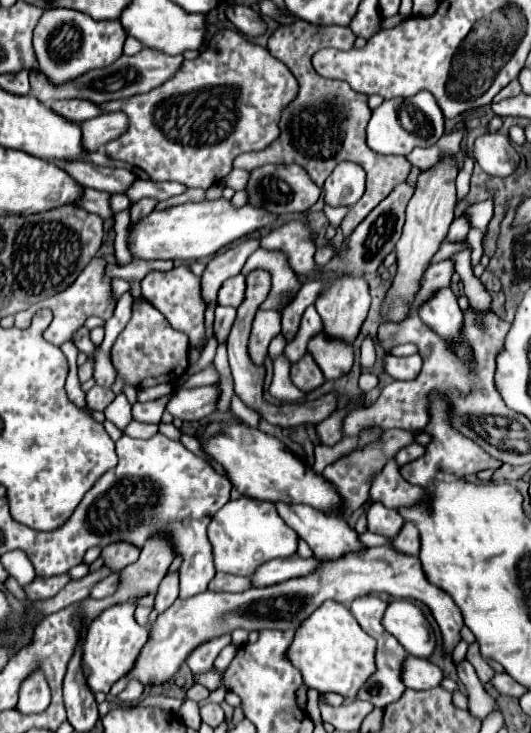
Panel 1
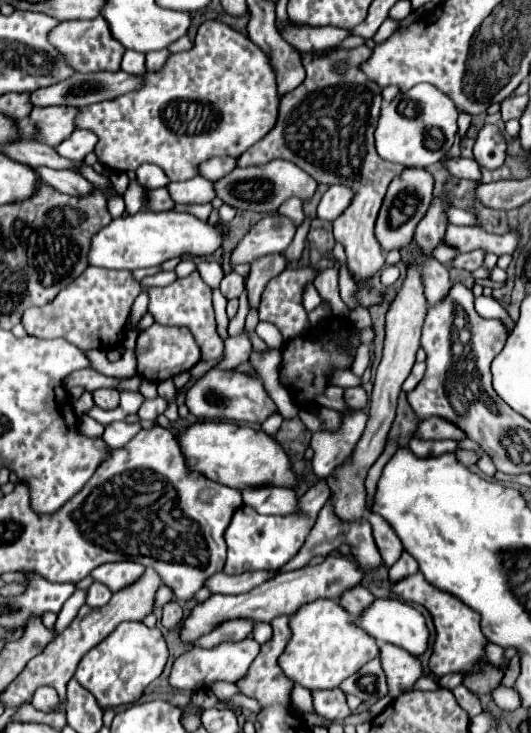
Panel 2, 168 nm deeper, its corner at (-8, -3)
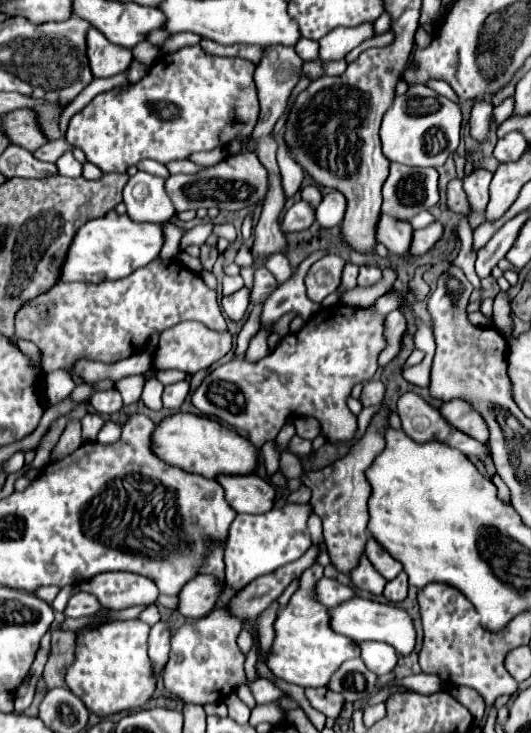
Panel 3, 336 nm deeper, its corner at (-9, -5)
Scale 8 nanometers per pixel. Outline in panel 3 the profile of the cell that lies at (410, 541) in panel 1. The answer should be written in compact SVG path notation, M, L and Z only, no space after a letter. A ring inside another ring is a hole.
M401 572L397 578L389 580L387 586L385 586L383 596L391 602L401 602L407 596L407 574Z

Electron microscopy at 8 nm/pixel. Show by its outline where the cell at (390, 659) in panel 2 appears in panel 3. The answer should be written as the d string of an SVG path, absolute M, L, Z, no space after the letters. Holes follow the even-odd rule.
M369 642L369 644L359 644L359 648L361 648L363 662L377 676L385 676L393 672L393 668L397 666L397 652L389 644Z

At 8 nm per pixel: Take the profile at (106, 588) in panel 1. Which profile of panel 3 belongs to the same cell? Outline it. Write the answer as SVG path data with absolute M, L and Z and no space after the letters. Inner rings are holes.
M77 592L71 596L67 608L65 608L65 616L67 618L83 618L83 616L93 616L101 610L101 604L97 602L97 598L89 592Z

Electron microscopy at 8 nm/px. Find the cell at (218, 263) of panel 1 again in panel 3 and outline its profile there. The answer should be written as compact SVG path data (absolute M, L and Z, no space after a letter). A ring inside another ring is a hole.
M295 202L283 216L283 220L279 222L279 228L283 234L293 234L293 232L301 232L307 230L311 224L315 222L315 212L307 202Z

